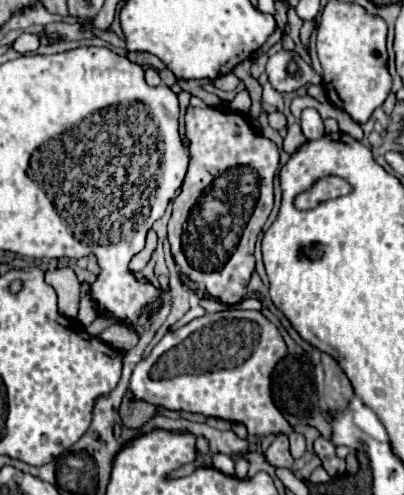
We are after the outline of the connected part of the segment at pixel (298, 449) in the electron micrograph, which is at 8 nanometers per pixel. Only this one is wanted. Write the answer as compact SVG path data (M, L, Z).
M292 432L288 438L290 438L290 452L292 452L292 456L300 458L306 452L306 438L302 434L298 434L298 432Z

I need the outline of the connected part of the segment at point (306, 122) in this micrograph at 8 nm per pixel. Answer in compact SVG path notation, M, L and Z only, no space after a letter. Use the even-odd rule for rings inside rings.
M306 108L306 110L302 112L300 126L302 126L302 134L306 136L306 140L318 140L318 138L324 136L322 118L318 116L318 112L316 112L314 108Z

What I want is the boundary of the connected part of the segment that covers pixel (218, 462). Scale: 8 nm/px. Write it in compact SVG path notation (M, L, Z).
M218 453L212 456L212 461L213 466L222 473L229 476L235 476L235 463L229 456Z

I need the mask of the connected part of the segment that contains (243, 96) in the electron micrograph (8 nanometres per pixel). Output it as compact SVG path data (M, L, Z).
M244 89L242 92L239 92L229 103L229 106L232 111L248 114L251 106L251 99L248 91Z

